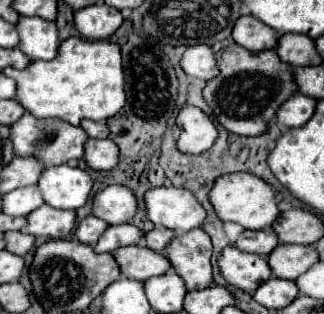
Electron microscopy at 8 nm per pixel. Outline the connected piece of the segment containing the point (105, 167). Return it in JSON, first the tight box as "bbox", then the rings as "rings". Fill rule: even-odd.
{"bbox":[84,139,120,171],"rings":[[[88,139],[84,161],[94,171],[110,171],[120,161],[118,145],[112,139]]]}

